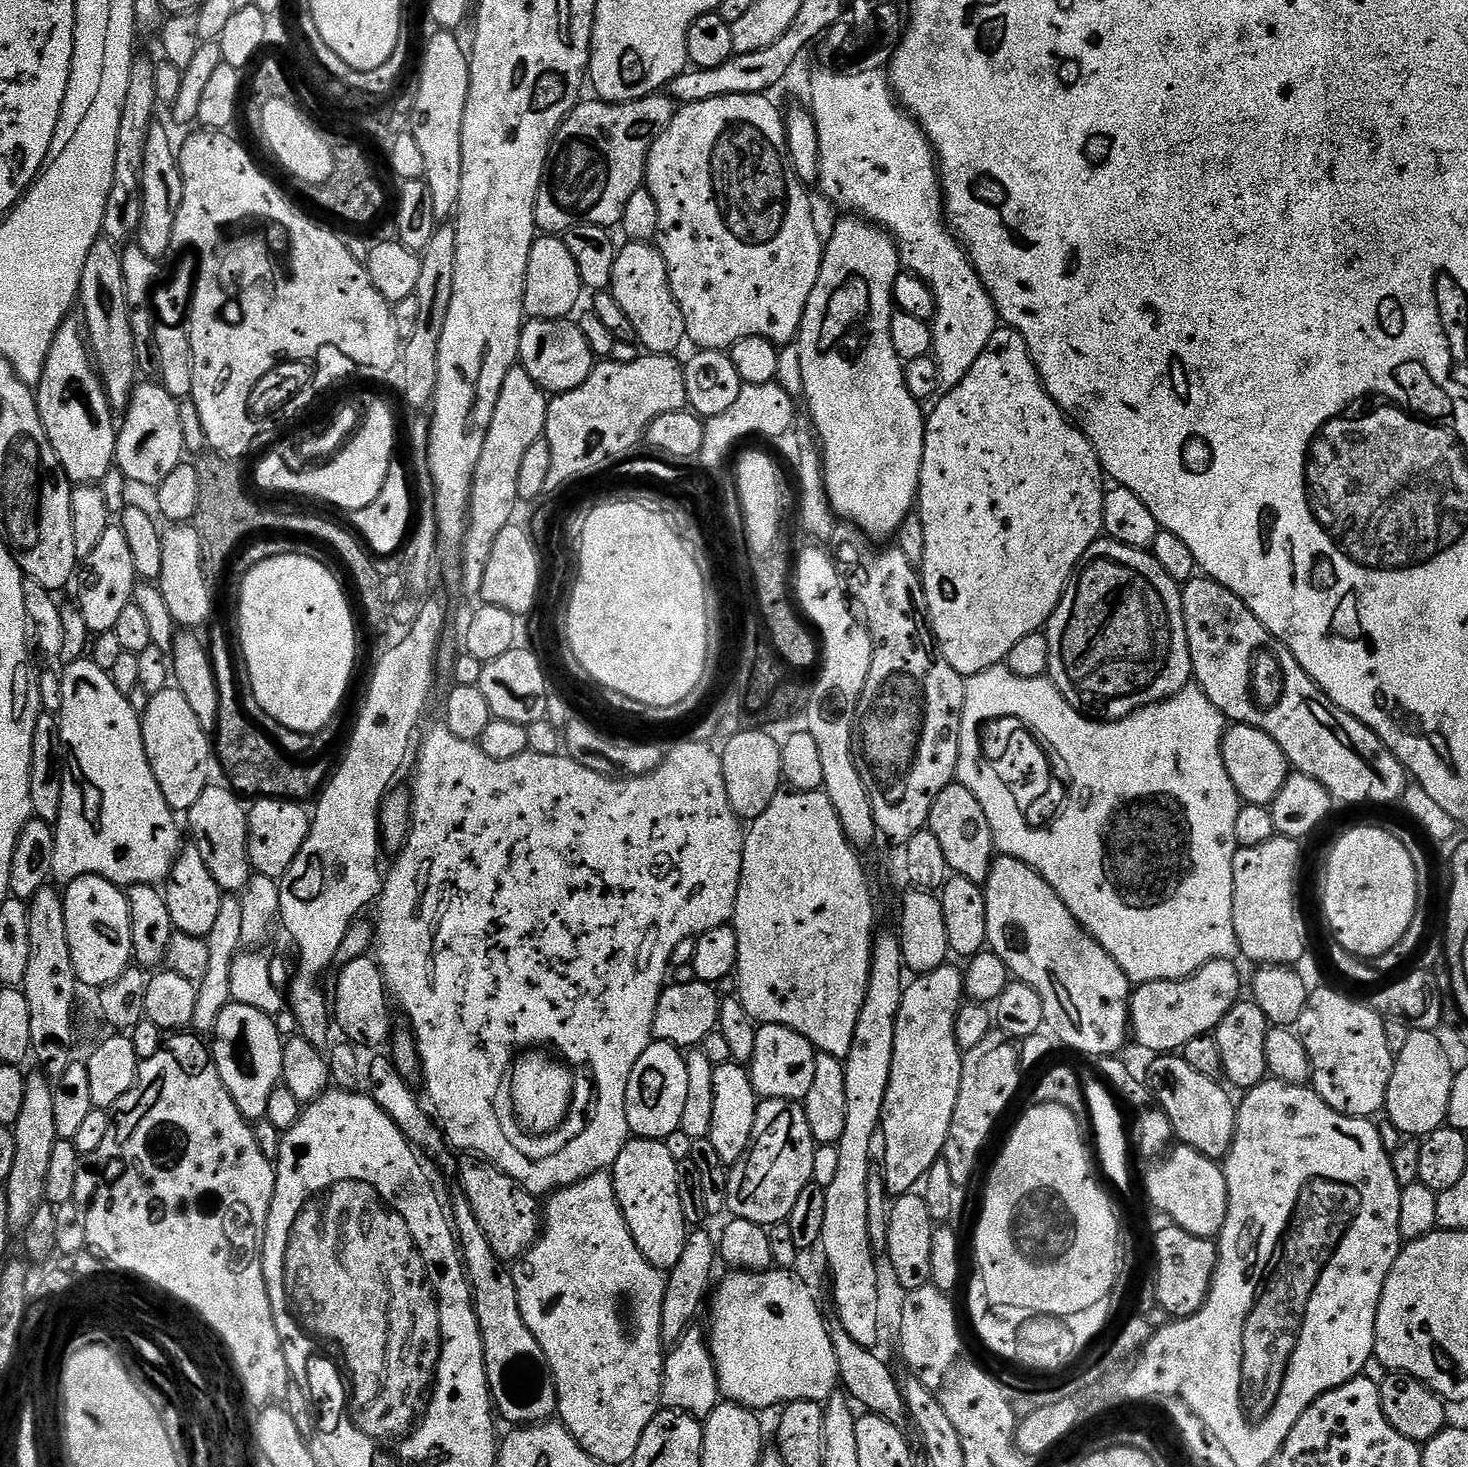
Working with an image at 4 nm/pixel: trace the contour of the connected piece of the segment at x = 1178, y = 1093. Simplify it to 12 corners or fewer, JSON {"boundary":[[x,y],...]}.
{"boundary":[[1160,1054],[1146,1083],[1175,1139],[1217,1162],[1237,1105],[1219,1079]]}

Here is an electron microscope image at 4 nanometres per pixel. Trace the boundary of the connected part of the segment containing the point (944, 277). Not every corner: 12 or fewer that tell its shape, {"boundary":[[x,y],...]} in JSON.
{"boundary":[[887,75],[812,80],[818,188],[891,234],[958,386],[996,303],[946,223],[938,161]]}

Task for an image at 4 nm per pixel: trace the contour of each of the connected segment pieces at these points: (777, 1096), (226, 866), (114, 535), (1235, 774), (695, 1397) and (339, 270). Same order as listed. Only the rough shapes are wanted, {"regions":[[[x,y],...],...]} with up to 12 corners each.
{"regions":[[[777,1024],[756,1030],[757,1097],[802,1102],[816,1049]],[[210,782],[186,820],[221,893],[254,875],[248,808]],[[119,526],[83,557],[75,581],[89,633],[110,632],[138,577]],[[1232,724],[1222,762],[1244,804],[1271,805],[1290,775],[1282,746]],[[709,1337],[664,1358],[660,1403],[703,1422],[721,1403]],[[220,130],[178,148],[173,245],[205,442],[248,388],[340,344],[395,369],[393,305]]]}

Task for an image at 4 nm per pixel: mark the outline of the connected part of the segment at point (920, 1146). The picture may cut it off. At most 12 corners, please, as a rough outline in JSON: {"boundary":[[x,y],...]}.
{"boundary":[[955,963],[905,987],[882,1102],[884,1181],[944,1155],[964,1061]]}

